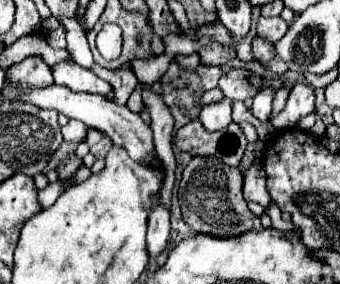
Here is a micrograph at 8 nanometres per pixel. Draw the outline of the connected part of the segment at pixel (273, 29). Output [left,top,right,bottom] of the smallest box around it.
[258,16,288,42]

